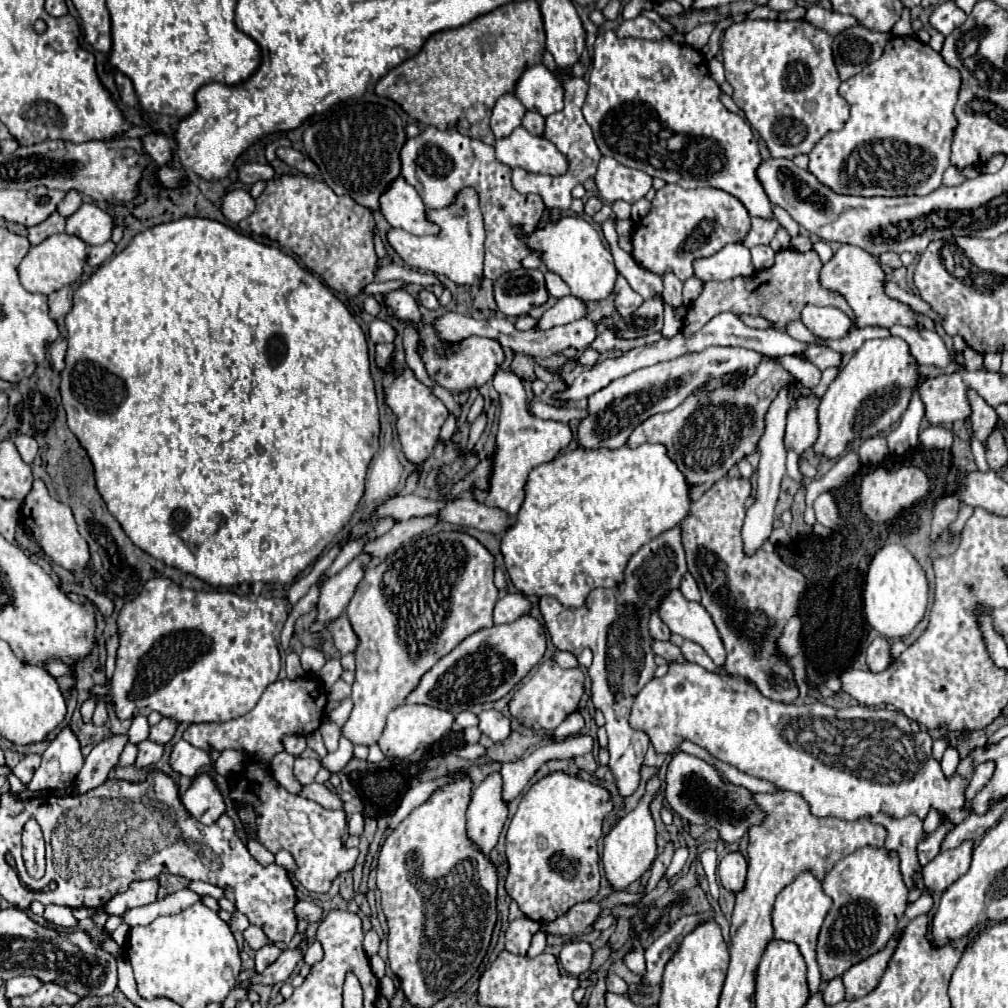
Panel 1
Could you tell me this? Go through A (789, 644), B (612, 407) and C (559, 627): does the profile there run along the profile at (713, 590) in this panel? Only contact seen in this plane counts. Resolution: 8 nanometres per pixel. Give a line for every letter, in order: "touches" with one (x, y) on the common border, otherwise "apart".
A: touches (781, 635)
B: apart
C: touches (684, 548)

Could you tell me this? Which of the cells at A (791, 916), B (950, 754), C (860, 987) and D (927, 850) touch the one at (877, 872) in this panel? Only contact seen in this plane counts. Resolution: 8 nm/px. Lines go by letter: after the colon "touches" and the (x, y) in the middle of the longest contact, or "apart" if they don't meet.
A: touches (819, 930)
B: apart
C: touches (867, 957)
D: apart

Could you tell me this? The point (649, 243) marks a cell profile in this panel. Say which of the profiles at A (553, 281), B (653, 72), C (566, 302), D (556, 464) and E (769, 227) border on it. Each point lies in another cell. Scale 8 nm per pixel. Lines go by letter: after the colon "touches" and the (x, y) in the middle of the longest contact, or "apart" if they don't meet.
A: apart
B: touches (715, 188)
C: apart
D: apart
E: touches (747, 231)

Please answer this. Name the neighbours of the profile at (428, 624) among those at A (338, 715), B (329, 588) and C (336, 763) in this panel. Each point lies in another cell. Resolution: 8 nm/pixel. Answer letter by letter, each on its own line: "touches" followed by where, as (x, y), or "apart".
A: touches (350, 712)
B: touches (355, 587)
C: touches (348, 739)

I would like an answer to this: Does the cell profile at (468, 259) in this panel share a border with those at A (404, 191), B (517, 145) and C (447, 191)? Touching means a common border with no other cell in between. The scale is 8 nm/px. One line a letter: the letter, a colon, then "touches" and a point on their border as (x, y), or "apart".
A: touches (420, 235)
B: apart
C: touches (482, 219)

